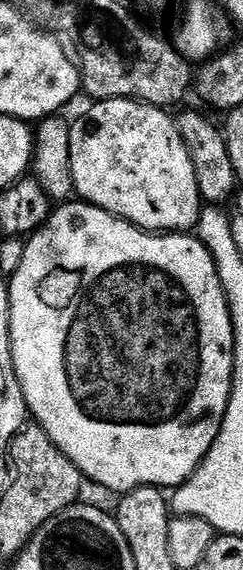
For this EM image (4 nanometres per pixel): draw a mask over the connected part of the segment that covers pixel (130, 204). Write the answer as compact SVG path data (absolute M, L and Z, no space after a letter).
M137 98L112 99L102 102L95 102L94 108L86 115L83 123L74 123L70 137L70 178L75 192L78 191L83 200L93 203L94 206L104 209L113 215L119 215L121 219L127 219L134 227L139 227L142 231L151 233L186 233L197 228L199 218L204 210L204 200L202 194L198 192L198 182L196 181L196 169L192 165L192 157L184 145L184 141L178 132L178 125L175 116L169 110L155 107L148 102L141 102Z

